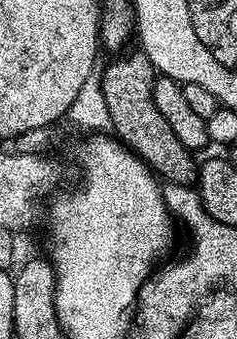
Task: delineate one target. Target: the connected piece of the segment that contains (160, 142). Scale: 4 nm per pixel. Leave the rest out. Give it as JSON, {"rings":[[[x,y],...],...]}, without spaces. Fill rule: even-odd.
{"rings":[[[144,51],[130,52],[116,57],[119,59],[101,72],[104,103],[107,104],[107,110],[111,115],[110,127],[112,131],[115,130],[114,135],[137,157],[143,159],[160,179],[166,183],[190,186],[197,178],[197,162],[193,160],[192,151],[185,149],[176,139],[175,132],[155,105],[153,84],[157,77],[156,70]]]}

